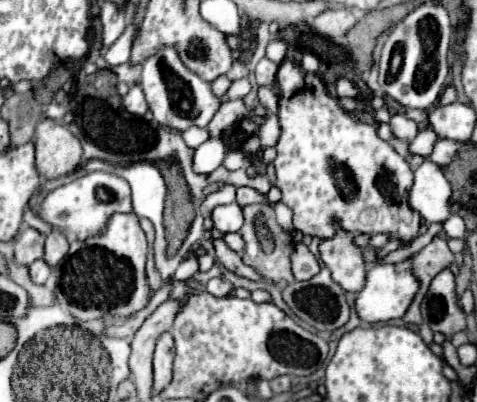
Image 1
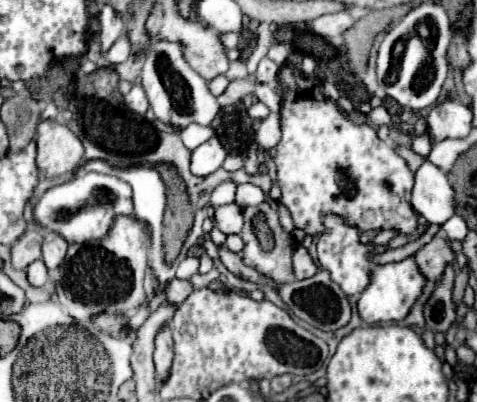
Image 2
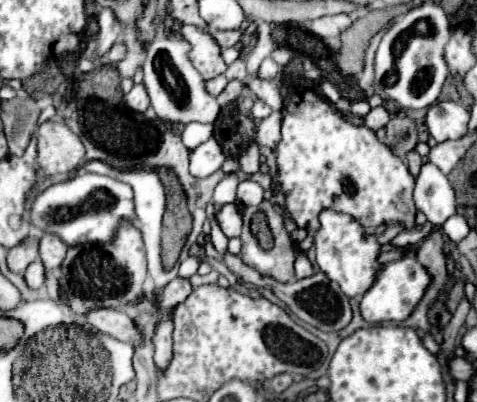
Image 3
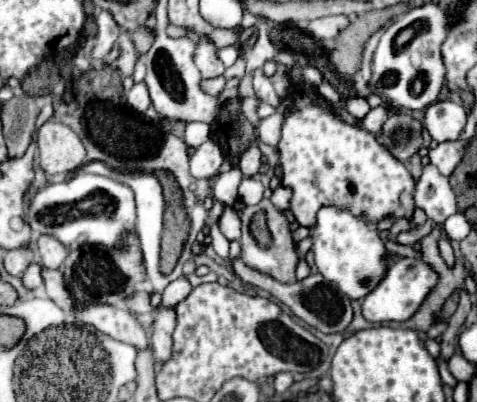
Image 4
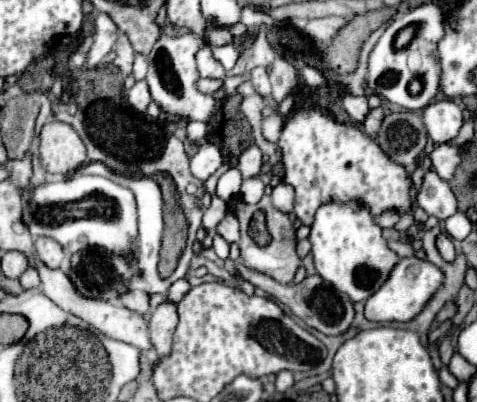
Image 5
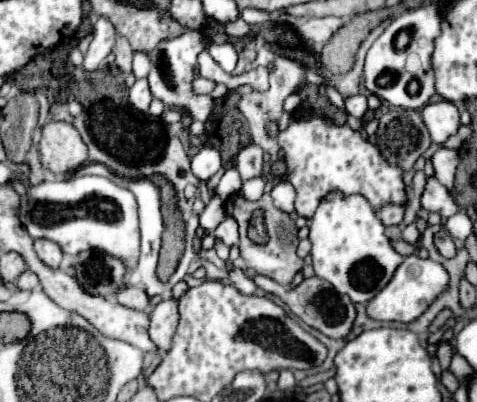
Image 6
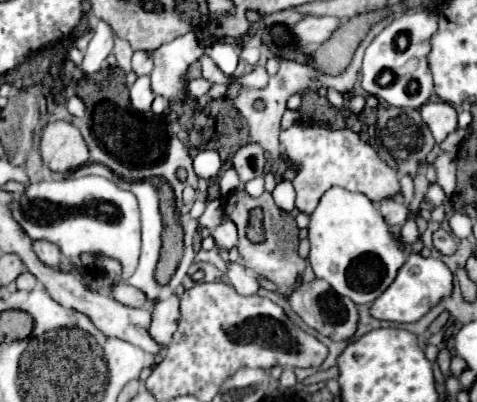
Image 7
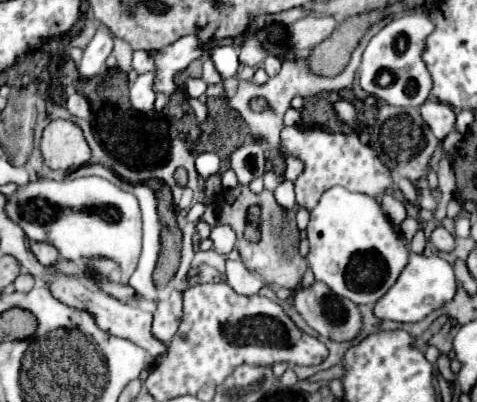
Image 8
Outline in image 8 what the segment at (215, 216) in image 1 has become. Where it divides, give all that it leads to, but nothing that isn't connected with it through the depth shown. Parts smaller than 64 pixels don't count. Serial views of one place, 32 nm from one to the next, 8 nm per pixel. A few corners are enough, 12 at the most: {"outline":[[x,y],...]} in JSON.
{"outline":[[228,224],[214,226],[212,238],[218,254],[236,246],[236,232]]}

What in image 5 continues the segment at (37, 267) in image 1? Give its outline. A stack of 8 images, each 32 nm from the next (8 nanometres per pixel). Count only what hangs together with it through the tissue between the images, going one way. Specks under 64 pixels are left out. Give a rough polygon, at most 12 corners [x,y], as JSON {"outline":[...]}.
{"outline":[[36,268],[28,270],[20,276],[22,288],[38,288],[40,276]]}

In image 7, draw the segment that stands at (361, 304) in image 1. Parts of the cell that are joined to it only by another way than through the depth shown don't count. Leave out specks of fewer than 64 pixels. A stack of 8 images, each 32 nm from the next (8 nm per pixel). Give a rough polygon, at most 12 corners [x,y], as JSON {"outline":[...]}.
{"outline":[[408,254],[370,304],[378,320],[416,322],[452,292],[442,260]]}

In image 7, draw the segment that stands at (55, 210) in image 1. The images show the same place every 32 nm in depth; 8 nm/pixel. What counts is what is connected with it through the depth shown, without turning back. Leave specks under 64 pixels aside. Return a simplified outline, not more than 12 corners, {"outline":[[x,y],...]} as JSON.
{"outline":[[108,178],[30,184],[10,210],[68,258],[138,266],[136,196]]}

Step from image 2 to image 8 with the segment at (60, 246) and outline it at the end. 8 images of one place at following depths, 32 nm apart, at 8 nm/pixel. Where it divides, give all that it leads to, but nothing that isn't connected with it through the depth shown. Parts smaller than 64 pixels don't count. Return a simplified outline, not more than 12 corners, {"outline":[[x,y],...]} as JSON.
{"outline":[[32,242],[32,252],[44,266],[58,262],[52,244]]}

